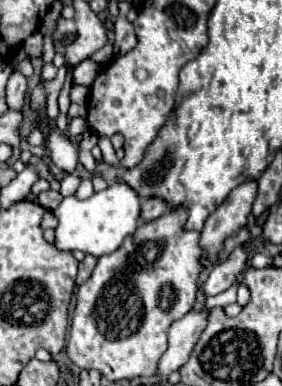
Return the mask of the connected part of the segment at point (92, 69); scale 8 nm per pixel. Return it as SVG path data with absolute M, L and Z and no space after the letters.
M81 61L77 67L75 67L75 71L73 71L73 83L75 85L85 85L85 87L89 87L91 83L93 83L93 79L97 77L97 73L99 73L99 65L97 63L93 63L93 61Z

